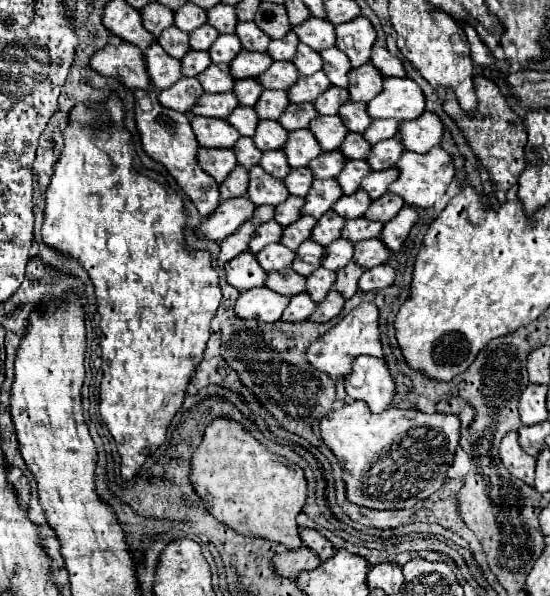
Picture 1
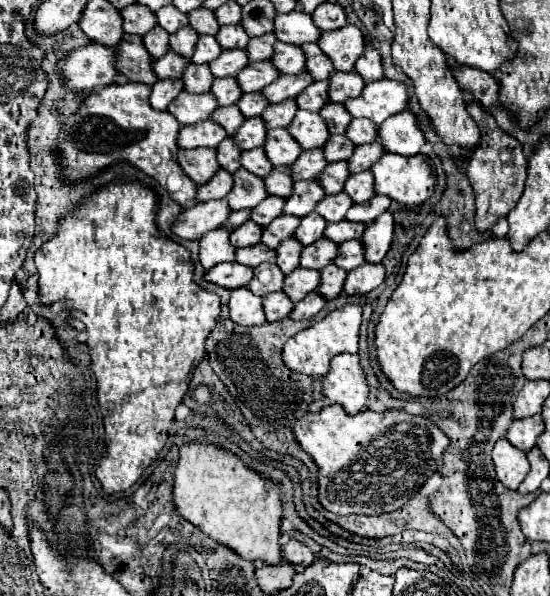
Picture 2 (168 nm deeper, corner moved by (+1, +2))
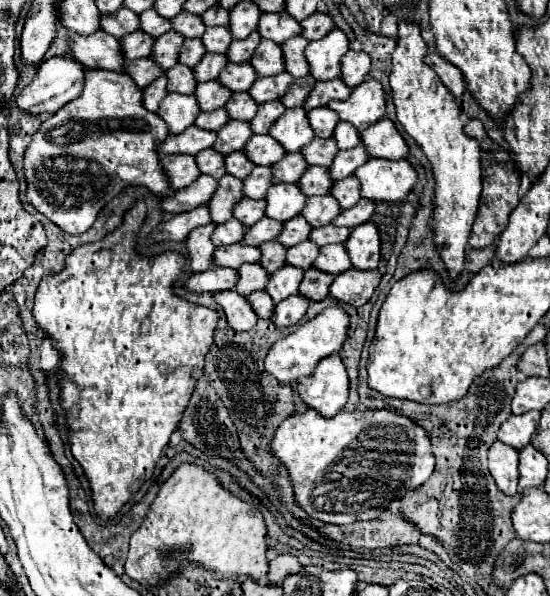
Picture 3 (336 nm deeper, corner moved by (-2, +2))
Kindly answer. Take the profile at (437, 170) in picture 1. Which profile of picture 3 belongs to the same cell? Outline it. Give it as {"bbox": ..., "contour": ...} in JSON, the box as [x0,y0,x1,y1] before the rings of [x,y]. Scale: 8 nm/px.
{"bbox":[355,158,417,202],"contour":[[[369,158],[355,176],[361,180],[361,196],[369,200],[399,202],[417,184],[417,168],[407,160]]]}

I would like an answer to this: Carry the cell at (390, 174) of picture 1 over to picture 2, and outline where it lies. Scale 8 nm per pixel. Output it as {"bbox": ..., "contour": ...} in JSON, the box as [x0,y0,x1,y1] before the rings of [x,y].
{"bbox":[344,170,374,204],"contour":[[[370,170],[362,174],[350,174],[344,184],[344,192],[354,200],[354,204],[362,204],[370,200],[370,196],[374,196],[374,184],[372,184]]]}

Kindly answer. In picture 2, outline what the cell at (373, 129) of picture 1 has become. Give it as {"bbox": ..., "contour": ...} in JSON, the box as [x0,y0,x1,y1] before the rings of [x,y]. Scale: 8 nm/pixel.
{"bbox":[346,118,376,144],"contour":[[[354,118],[348,128],[346,128],[346,138],[352,144],[366,144],[366,142],[374,142],[376,136],[376,124],[372,124],[370,120],[362,120],[362,118]]]}

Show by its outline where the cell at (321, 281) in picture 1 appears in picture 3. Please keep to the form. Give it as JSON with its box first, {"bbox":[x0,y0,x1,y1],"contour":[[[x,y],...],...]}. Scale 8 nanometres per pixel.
{"bbox":[267,266,305,302],"contour":[[[285,266],[279,272],[271,274],[271,280],[267,284],[267,292],[271,294],[271,298],[275,302],[281,302],[293,294],[297,294],[297,288],[301,284],[301,276],[305,272],[301,268],[293,268],[293,266]]]}

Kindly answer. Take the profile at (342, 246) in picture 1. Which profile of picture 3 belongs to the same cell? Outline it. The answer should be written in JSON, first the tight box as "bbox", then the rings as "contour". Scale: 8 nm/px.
{"bbox":[287,240,319,270],"contour":[[[305,240],[301,244],[295,244],[287,250],[287,264],[299,266],[303,270],[309,270],[313,266],[313,260],[319,256],[319,246],[311,240]]]}

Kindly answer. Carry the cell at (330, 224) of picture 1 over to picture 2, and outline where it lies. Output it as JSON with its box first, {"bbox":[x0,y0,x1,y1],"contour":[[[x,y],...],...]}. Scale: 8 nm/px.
{"bbox":[294,212,326,246],"contour":[[[310,212],[310,214],[306,214],[306,216],[300,218],[300,224],[298,224],[298,228],[294,230],[294,236],[296,236],[296,240],[300,240],[304,246],[308,246],[308,244],[316,242],[316,240],[322,236],[324,228],[326,228],[326,222],[322,222],[320,216],[316,216],[314,212]]]}

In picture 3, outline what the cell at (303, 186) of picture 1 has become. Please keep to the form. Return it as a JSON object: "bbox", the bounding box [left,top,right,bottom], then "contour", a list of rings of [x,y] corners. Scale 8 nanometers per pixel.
{"bbox":[243,166,273,200],"contour":[[[257,166],[247,178],[245,178],[245,188],[243,194],[247,198],[259,200],[265,198],[265,192],[271,188],[273,184],[273,168],[269,166]]]}

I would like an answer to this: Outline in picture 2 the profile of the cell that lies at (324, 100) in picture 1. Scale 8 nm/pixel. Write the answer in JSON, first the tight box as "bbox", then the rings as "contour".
{"bbox":[296,80,326,112],"contour":[[[326,80],[322,82],[312,82],[308,88],[304,88],[296,96],[298,108],[304,108],[308,112],[320,112],[320,108],[326,104]]]}

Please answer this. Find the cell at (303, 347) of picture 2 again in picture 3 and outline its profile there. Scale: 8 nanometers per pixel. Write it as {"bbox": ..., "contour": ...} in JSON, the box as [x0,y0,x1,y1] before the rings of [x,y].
{"bbox":[265,306,349,382],"contour":[[[339,306],[325,308],[313,320],[307,320],[295,332],[291,332],[289,336],[273,344],[273,348],[265,358],[265,370],[273,374],[279,382],[295,382],[305,376],[311,376],[313,368],[317,368],[317,364],[325,356],[331,356],[343,350],[343,344],[347,342],[347,330],[349,330],[349,314]]]}

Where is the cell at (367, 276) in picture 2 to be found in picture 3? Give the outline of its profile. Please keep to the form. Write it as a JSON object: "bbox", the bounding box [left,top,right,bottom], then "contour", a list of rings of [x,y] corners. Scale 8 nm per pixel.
{"bbox":[331,268,381,306],"contour":[[[351,268],[349,272],[341,272],[335,278],[331,284],[331,296],[353,306],[363,306],[373,296],[379,280],[381,274],[377,270]]]}

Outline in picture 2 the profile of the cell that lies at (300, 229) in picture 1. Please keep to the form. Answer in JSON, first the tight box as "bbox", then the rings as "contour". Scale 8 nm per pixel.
{"bbox":[260,214,298,248],"contour":[[[282,214],[282,216],[274,218],[268,226],[262,228],[262,238],[260,238],[260,242],[262,242],[264,246],[268,246],[268,248],[278,248],[278,244],[280,244],[282,240],[286,240],[286,238],[290,238],[290,236],[294,234],[296,226],[298,226],[298,218]]]}

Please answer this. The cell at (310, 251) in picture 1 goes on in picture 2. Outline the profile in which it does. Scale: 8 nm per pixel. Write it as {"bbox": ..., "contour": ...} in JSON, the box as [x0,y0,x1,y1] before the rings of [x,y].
{"bbox":[276,238,302,274],"contour":[[[296,238],[282,240],[276,250],[276,264],[284,274],[290,274],[298,266],[298,254],[302,252],[302,244]]]}

